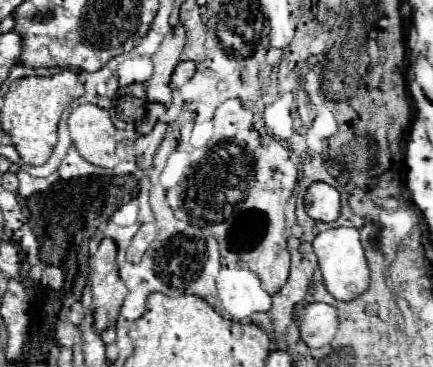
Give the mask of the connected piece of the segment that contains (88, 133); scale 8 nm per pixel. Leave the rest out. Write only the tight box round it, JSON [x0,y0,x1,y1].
[68,105,118,169]

